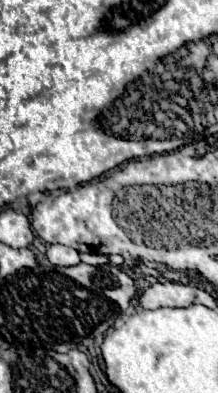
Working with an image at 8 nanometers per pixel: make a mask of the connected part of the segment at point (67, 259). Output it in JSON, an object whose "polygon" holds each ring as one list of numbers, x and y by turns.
{"polygon":[[50,244,46,256,54,266,74,266,80,262,78,252,74,248,68,248,62,244]]}

